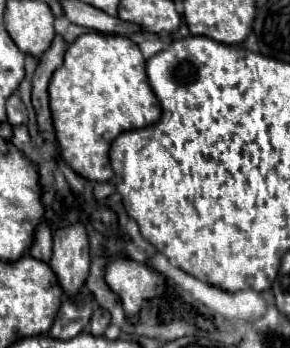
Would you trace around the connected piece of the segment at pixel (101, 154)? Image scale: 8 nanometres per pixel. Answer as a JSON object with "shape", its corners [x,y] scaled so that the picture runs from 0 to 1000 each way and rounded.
{"shape":[[[290,95],[276,101],[228,147],[221,181],[207,198],[186,204],[172,244],[172,313],[186,342],[186,376],[207,422],[214,457],[290,514],[310,520],[379,520],[386,514],[386,480],[372,457],[379,411],[421,382],[448,371],[510,365],[559,330],[559,313],[545,307],[545,279],[531,273],[510,216],[503,216],[503,170],[476,129],[421,101],[359,101],[359,95]]]}

